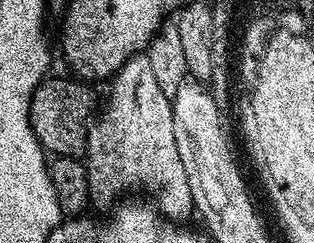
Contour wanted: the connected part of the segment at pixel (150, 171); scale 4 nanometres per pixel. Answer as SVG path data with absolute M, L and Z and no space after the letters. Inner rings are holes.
M137 54L130 57L117 70L116 75L111 77L111 84L108 105L105 108L103 105L102 111L93 119L88 130L86 167L91 203L97 204L100 208L111 209L117 202L125 199L123 196L127 192L136 192L141 188L156 199L154 204L161 216L177 222L187 221L187 216L193 215L194 205L190 194L190 182L186 179L186 169L182 166L182 158L178 158L178 142L174 142L172 101L162 94L161 87L150 70L147 55Z

